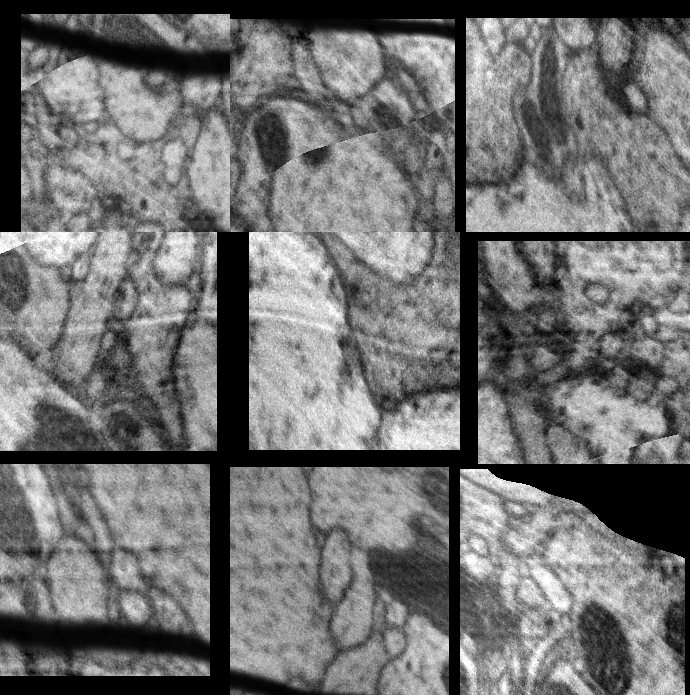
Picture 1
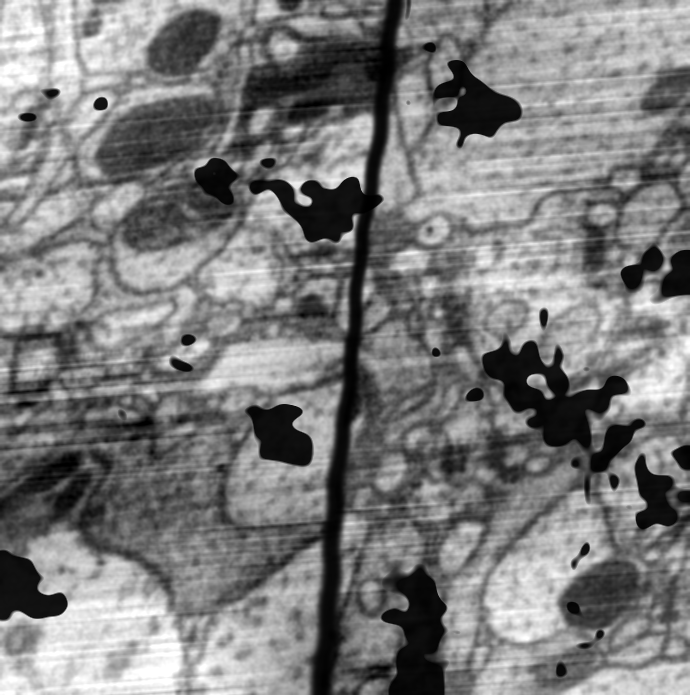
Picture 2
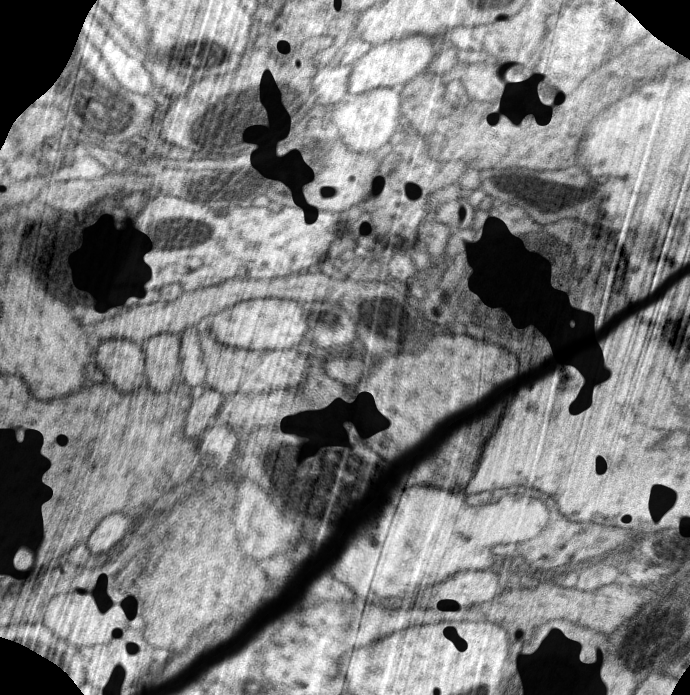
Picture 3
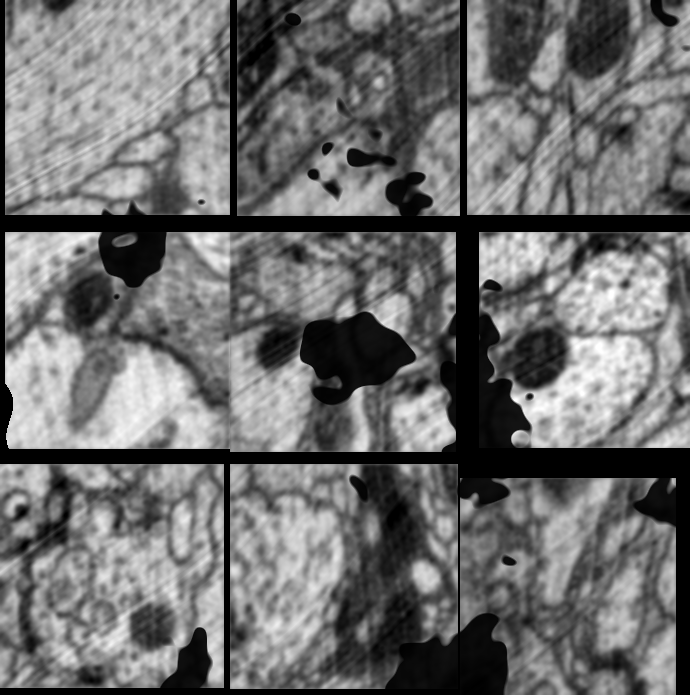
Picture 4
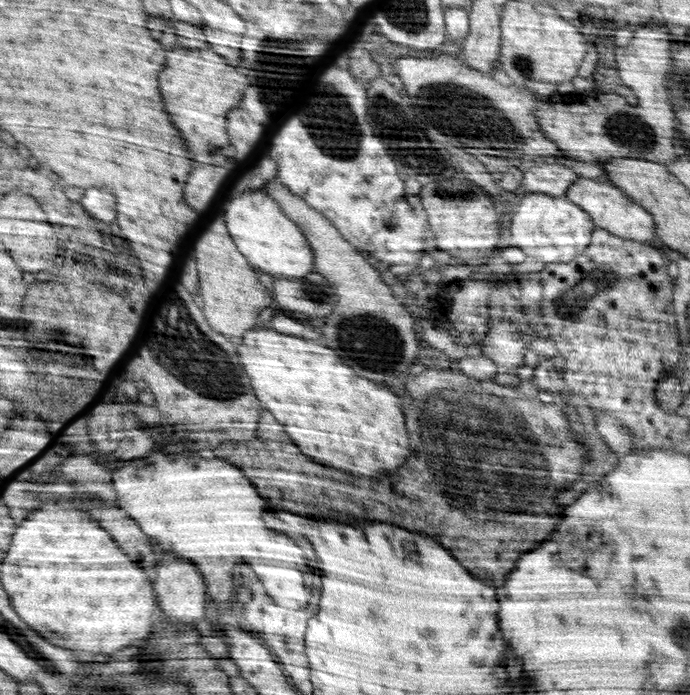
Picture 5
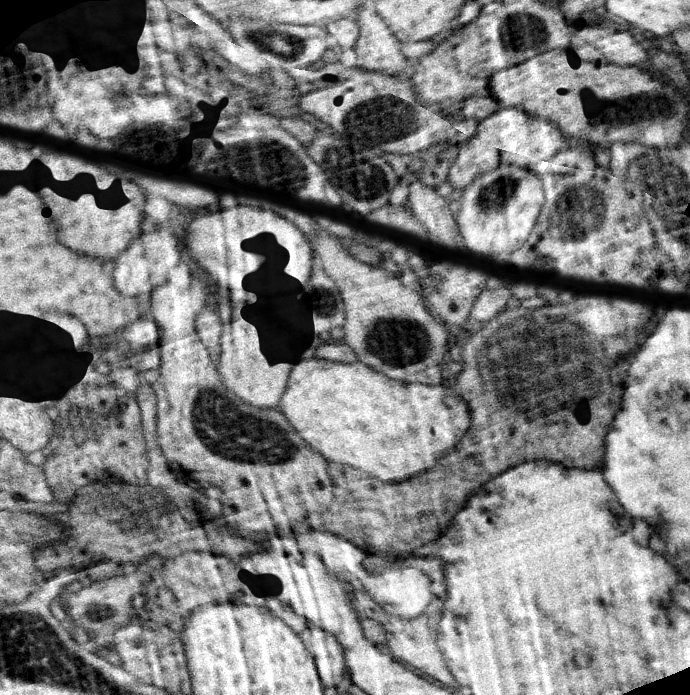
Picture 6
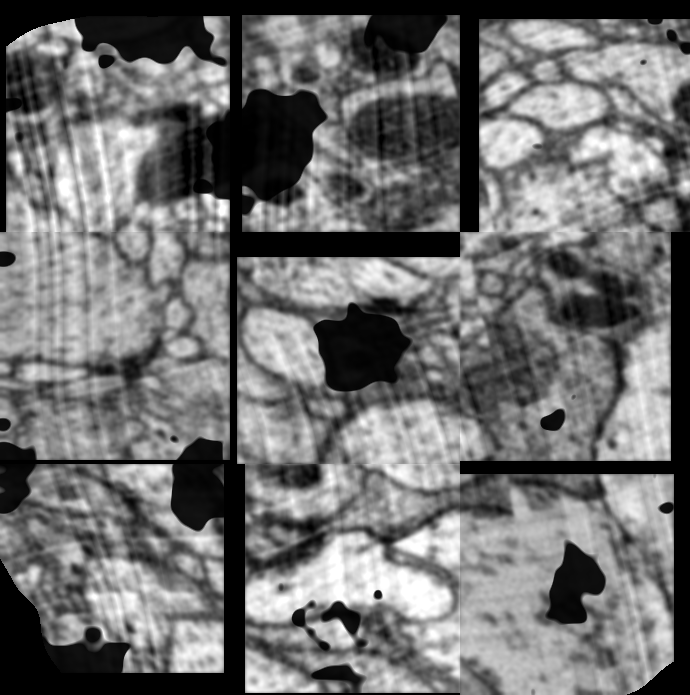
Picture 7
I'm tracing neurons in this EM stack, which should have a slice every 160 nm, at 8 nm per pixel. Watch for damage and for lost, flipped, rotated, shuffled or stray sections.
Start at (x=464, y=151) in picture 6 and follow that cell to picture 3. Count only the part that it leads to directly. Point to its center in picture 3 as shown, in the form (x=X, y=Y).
(x=331, y=86)

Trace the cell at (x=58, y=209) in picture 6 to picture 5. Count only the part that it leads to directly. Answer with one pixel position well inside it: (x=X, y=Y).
(x=200, y=88)

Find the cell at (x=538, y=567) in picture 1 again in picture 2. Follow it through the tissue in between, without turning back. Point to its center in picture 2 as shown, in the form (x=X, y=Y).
(x=283, y=0)

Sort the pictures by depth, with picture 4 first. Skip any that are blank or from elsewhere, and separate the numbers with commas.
4, 2, 1, 7, 3, 5, 6

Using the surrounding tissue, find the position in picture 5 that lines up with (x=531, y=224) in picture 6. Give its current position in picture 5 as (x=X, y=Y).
(x=566, y=262)

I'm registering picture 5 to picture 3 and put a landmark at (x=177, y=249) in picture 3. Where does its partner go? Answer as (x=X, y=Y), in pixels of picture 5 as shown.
(x=318, y=139)

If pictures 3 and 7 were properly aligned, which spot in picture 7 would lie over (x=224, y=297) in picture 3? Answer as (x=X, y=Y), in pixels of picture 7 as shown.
(x=246, y=286)

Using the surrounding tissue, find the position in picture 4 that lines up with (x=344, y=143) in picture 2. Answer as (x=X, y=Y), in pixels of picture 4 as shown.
(x=318, y=545)

